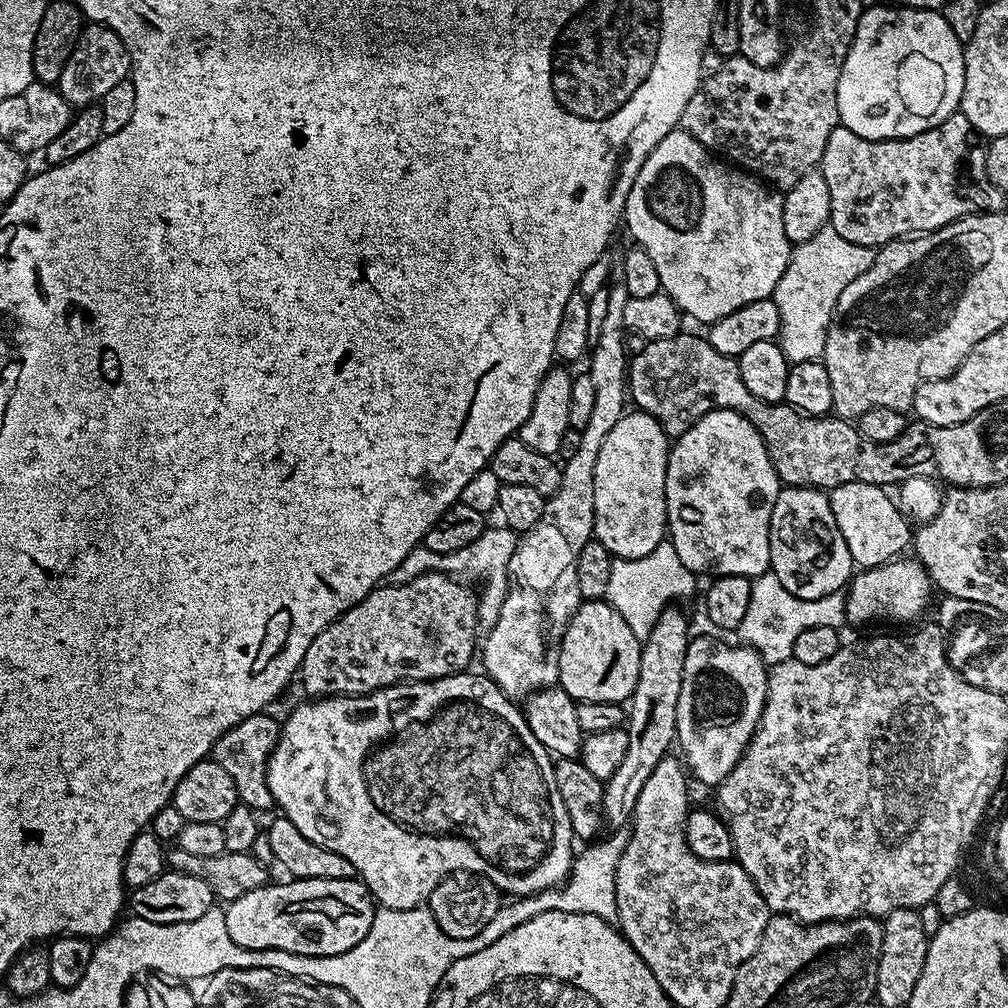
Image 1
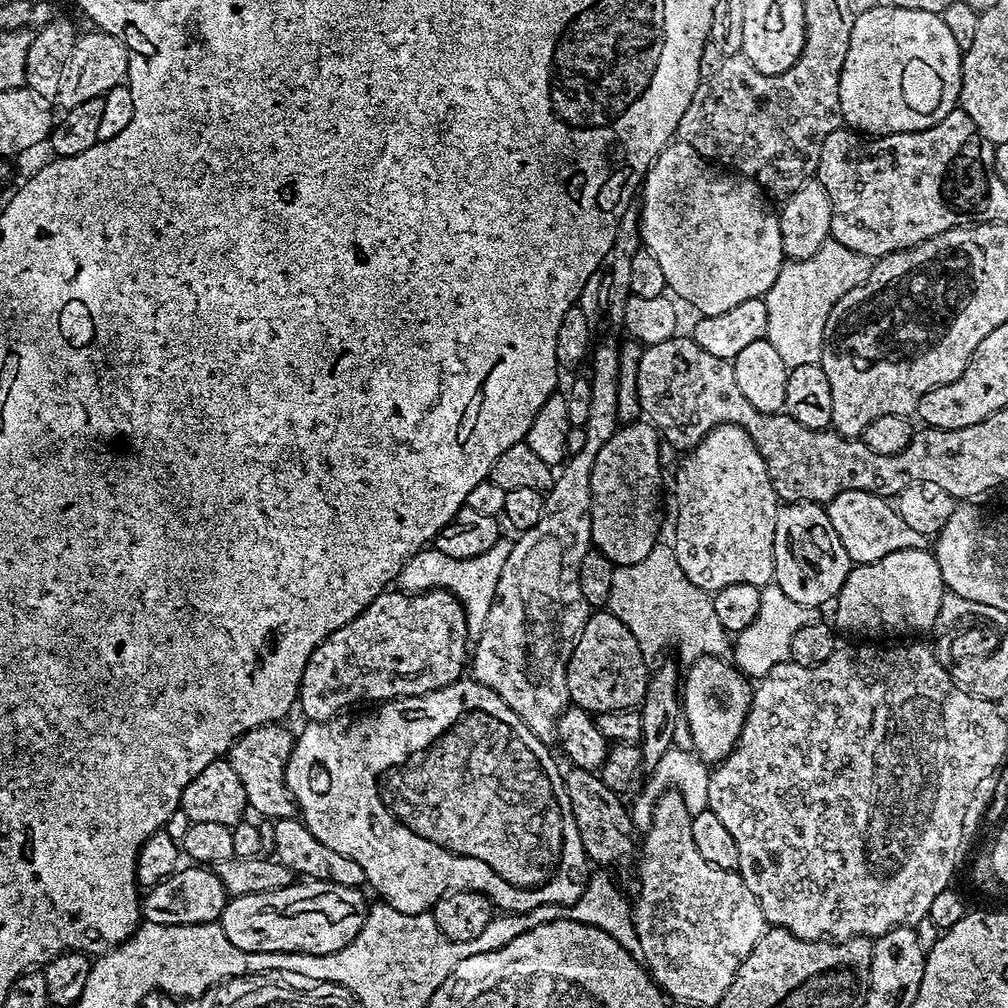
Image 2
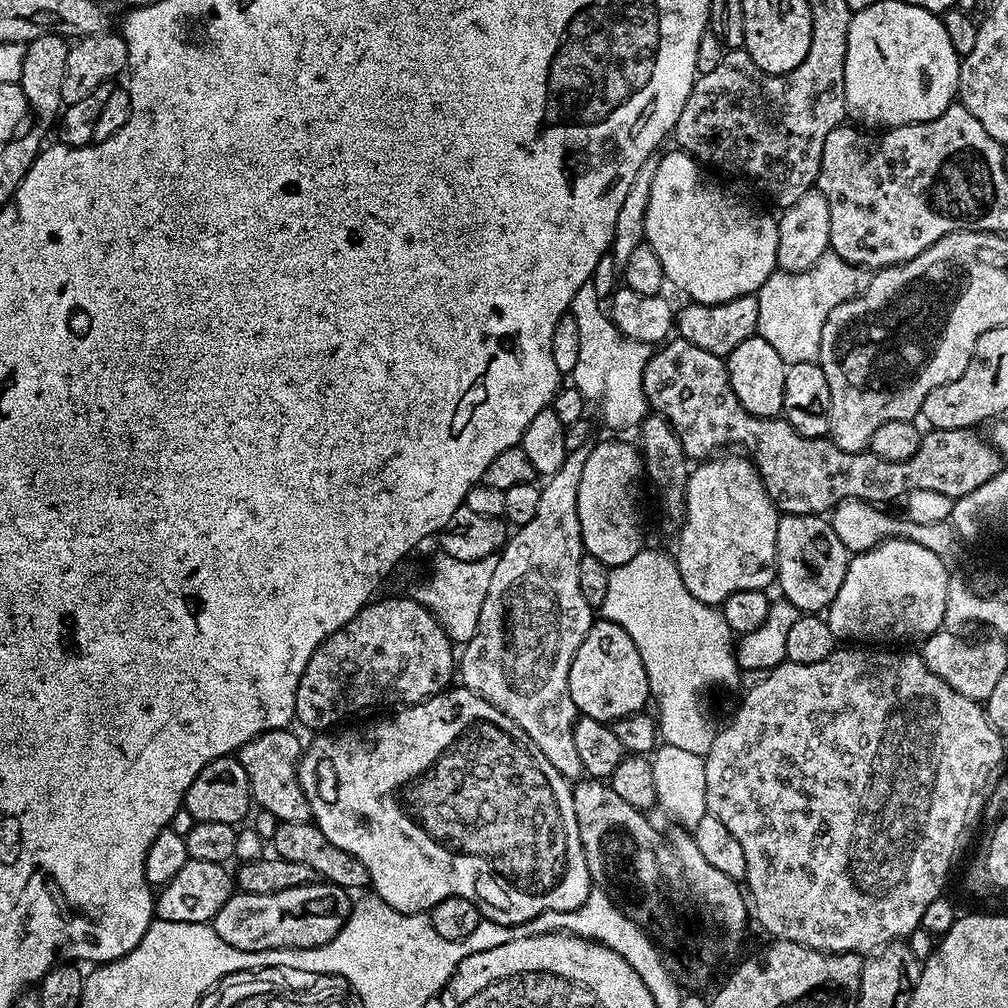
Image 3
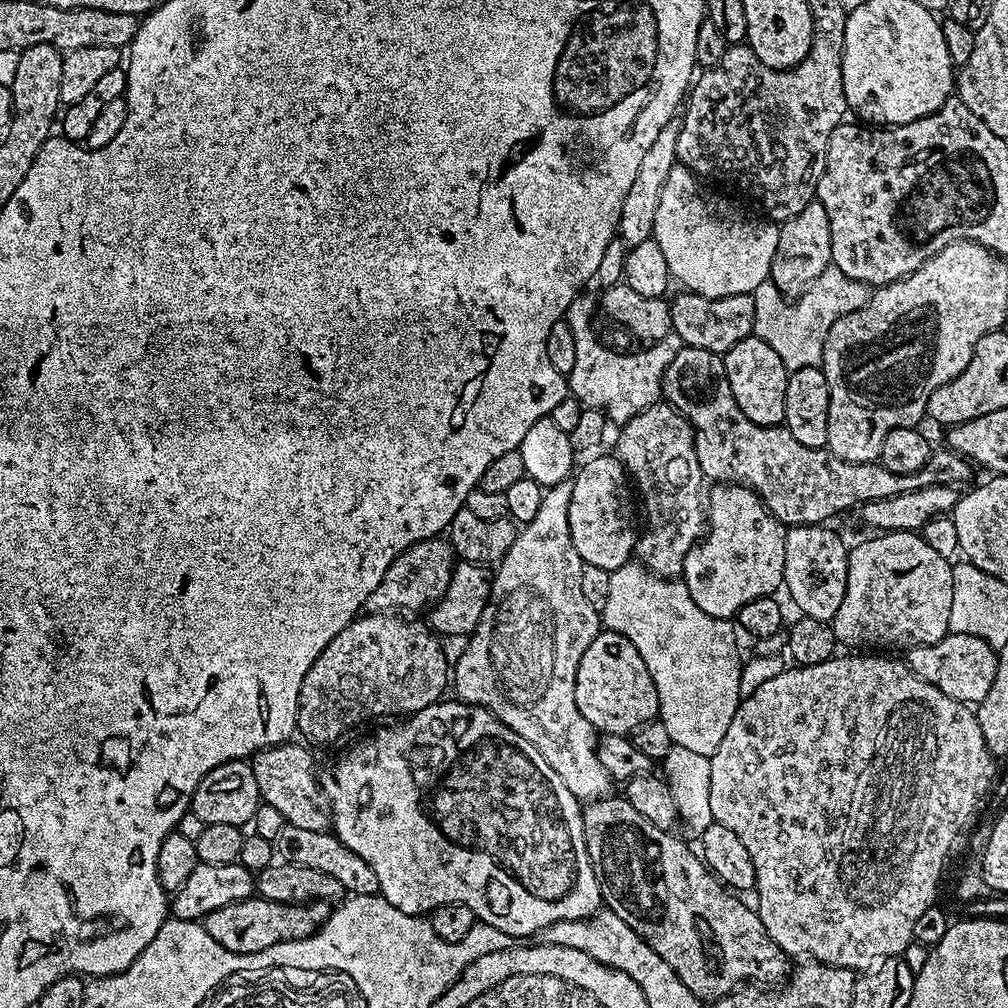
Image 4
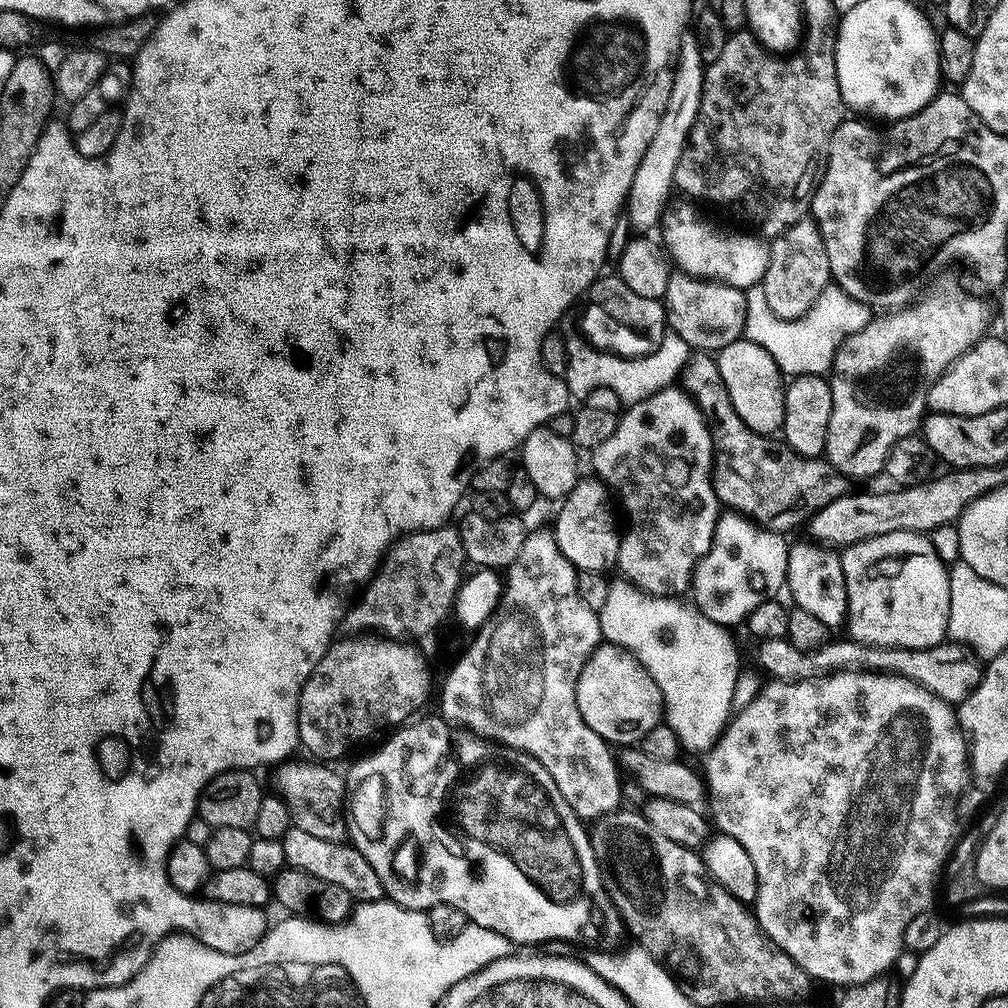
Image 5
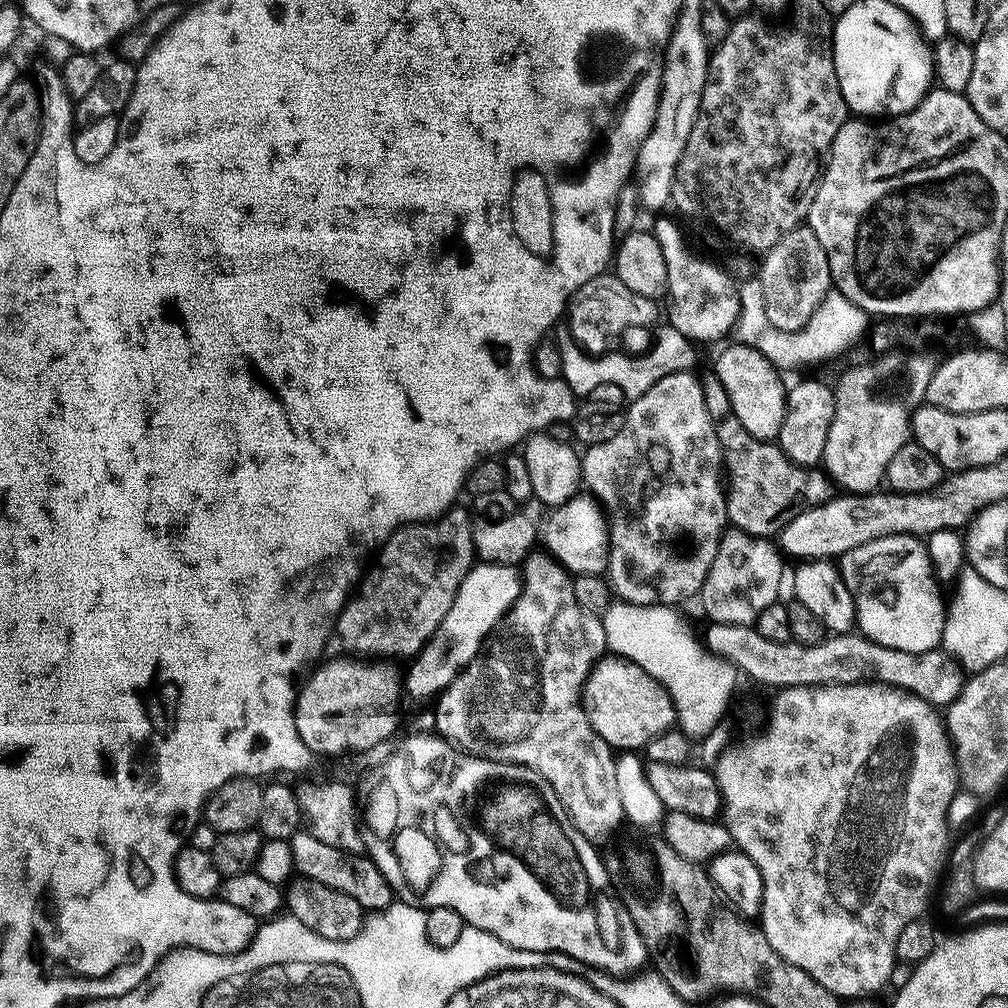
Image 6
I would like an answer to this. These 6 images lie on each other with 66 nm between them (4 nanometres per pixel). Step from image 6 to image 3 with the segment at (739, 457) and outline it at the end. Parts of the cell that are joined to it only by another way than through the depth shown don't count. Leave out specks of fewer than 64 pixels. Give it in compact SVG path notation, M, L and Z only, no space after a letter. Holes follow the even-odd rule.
M672 338L653 351L650 362L644 371L644 393L648 407L655 415L663 416L678 434L682 450L689 461L703 462L713 454L719 453L728 444L741 444L743 451L754 461L760 471L760 481L766 486L770 498L781 513L790 516L815 516L828 514L843 500L863 500L869 504L884 506L887 500L904 498L916 488L934 490L939 494L959 498L978 490L982 482L990 482L1002 467L1002 457L987 439L979 436L979 431L970 428L942 430L932 428L920 438L914 458L906 462L886 462L870 450L847 452L831 439L823 436L803 436L783 418L769 418L750 414L738 402L730 386L728 365L725 357L715 356L690 342Z

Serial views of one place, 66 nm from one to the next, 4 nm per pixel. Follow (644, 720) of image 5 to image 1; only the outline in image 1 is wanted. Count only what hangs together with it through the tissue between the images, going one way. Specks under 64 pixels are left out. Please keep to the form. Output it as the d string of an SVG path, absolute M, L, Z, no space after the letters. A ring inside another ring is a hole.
M607 599L584 600L572 615L572 621L564 631L564 637L560 643L559 687L564 688L568 697L577 702L585 700L623 705L631 701L634 686L638 686L641 643L641 637L636 636L634 630L630 630L630 626L626 626L626 618L622 618L622 614L618 614L618 610L614 610Z

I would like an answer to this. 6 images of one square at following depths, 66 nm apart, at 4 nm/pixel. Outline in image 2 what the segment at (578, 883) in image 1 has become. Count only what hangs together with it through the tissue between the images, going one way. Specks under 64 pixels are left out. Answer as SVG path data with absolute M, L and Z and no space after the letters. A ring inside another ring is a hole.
M589 875L588 882L584 886L584 892L572 904L543 904L529 912L519 914L500 914L489 922L490 934L492 936L480 936L488 942L492 948L500 948L507 940L518 938L522 934L526 934L526 930L530 930L539 924L548 924L551 920L573 920L579 924L589 924L595 928L600 928L604 932L610 934L610 938L614 938L614 942L618 942L627 952L633 954L639 953L640 946L638 944L638 934L634 930L634 922L632 921L632 907L629 897L624 897L620 893L620 888L608 876Z

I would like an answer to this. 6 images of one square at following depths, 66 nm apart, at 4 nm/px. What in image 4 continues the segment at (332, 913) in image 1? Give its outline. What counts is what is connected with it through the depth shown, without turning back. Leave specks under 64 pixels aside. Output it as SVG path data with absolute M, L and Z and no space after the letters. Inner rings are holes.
M253 898L242 900L226 906L217 912L204 917L204 929L226 950L241 952L245 956L258 950L266 950L266 946L274 946L282 940L297 940L321 928L330 915L330 904L326 900L313 900L302 904L276 904L273 900Z

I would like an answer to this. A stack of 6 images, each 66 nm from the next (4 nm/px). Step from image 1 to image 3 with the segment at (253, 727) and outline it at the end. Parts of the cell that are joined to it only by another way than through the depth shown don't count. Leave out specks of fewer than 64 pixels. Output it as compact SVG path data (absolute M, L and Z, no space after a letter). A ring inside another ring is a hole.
M279 728L258 734L250 742L243 744L238 753L238 759L242 762L242 770L246 770L246 778L250 778L250 790L255 807L270 811L274 814L274 818L285 824L290 822L307 824L312 820L310 802L300 785L301 755L302 743L300 744L299 738L288 728Z

